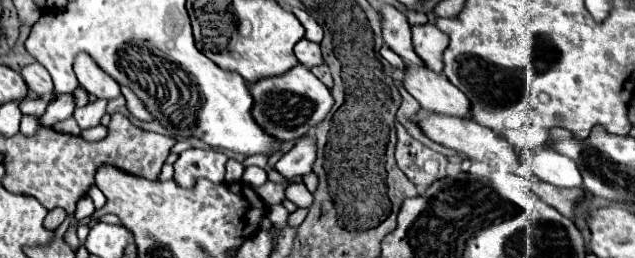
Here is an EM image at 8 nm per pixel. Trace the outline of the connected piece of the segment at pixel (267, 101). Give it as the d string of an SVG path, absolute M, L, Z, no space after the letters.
M303 65L293 67L285 75L277 77L263 77L255 83L247 83L247 89L253 97L253 119L255 123L273 139L285 143L285 141L297 141L299 137L307 135L325 115L329 113L329 107L333 105L331 91Z

